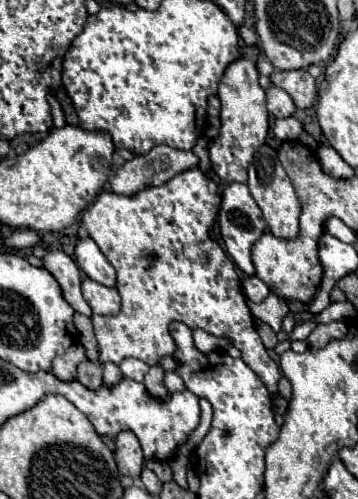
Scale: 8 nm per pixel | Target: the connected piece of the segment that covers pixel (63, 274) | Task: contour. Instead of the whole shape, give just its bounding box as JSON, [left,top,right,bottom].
[43,251,93,315]

